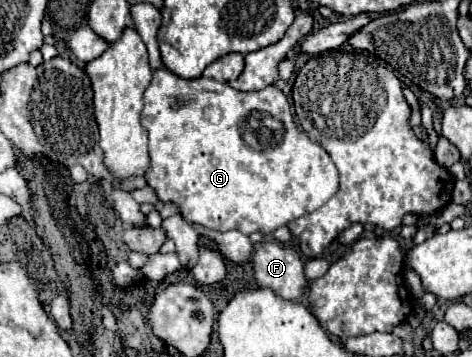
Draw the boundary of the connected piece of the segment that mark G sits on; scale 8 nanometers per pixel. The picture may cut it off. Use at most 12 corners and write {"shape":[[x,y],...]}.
{"shape":[[154,71],[146,183],[274,233],[338,191],[274,85]]}

